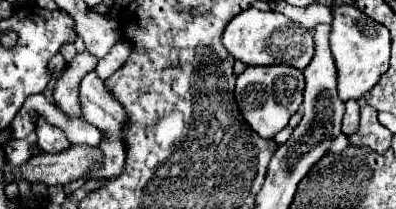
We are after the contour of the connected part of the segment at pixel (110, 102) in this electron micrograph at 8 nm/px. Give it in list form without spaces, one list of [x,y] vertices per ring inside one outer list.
[[[88,72],[84,78],[82,78],[82,84],[80,84],[80,100],[82,100],[82,112],[84,112],[84,118],[88,122],[92,122],[96,128],[100,128],[106,138],[98,144],[98,148],[104,152],[104,170],[98,168],[98,172],[94,172],[94,178],[116,178],[124,172],[124,164],[126,164],[126,140],[124,140],[124,130],[128,126],[128,114],[126,110],[122,108],[122,104],[114,98],[114,94],[108,90],[108,86],[104,84],[104,80],[98,78],[96,72]]]

